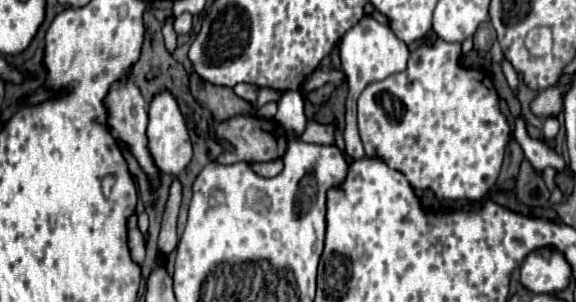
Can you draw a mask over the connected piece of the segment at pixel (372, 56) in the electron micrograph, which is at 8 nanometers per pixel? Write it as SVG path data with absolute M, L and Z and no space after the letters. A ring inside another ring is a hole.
M365 16L361 18L361 22L357 22L357 26L353 26L351 30L347 30L341 40L339 40L339 58L341 58L341 68L349 80L349 96L347 96L347 118L345 118L345 128L351 126L349 130L353 130L353 138L359 140L359 132L357 132L357 120L355 120L355 102L361 94L361 90L375 80L383 80L395 72L405 70L407 66L407 58L409 58L409 50L405 46L405 42L401 42L395 32L387 26L377 22L373 16Z

